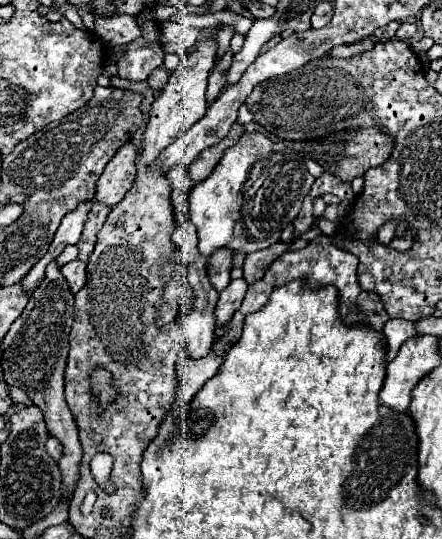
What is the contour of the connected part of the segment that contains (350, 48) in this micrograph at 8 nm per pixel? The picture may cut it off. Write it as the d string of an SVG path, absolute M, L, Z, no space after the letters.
M370 37L367 40L350 45L336 46L330 50L333 58L349 58L355 54L371 50L374 47L375 40Z

